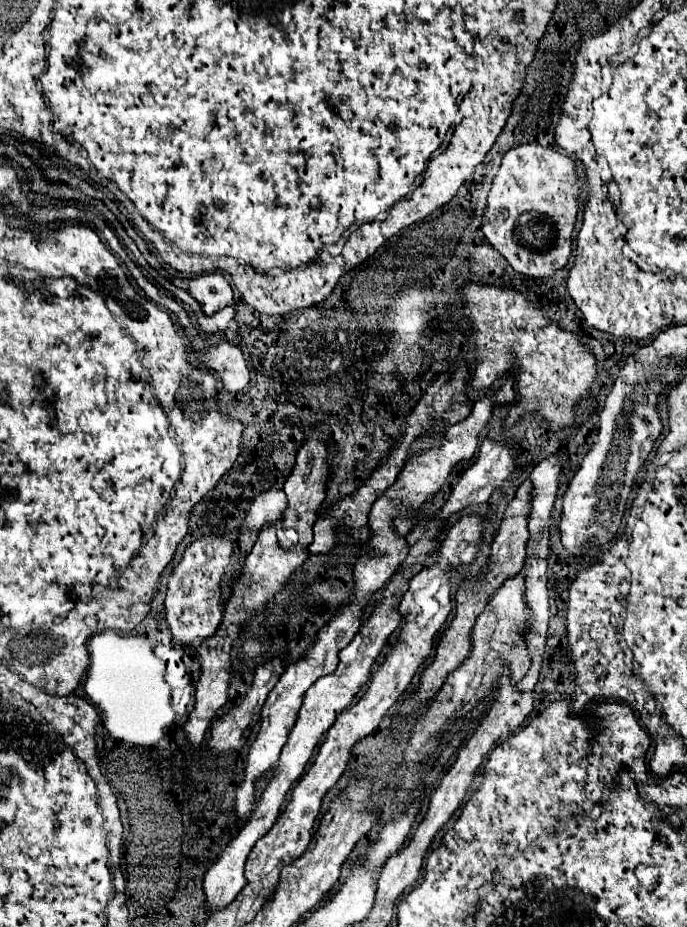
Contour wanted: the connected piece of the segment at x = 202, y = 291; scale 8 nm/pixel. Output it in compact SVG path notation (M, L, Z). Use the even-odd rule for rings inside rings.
M207 273L195 279L175 279L175 281L177 287L187 289L201 303L207 315L233 303L233 289L223 273Z

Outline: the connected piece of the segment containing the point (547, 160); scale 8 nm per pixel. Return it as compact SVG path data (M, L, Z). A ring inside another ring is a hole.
M539 143L509 149L493 179L483 217L483 235L517 273L549 277L569 261L581 187L575 161L569 155L553 147L541 147ZM521 215L533 215L533 219L543 221L519 221Z

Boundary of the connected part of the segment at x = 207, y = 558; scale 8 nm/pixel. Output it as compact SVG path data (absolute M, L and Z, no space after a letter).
M209 533L193 541L175 571L169 577L169 589L165 597L167 623L175 641L191 643L197 639L211 637L223 617L221 609L221 581L225 577L225 567L231 563L231 549L227 549L227 537L219 533Z

